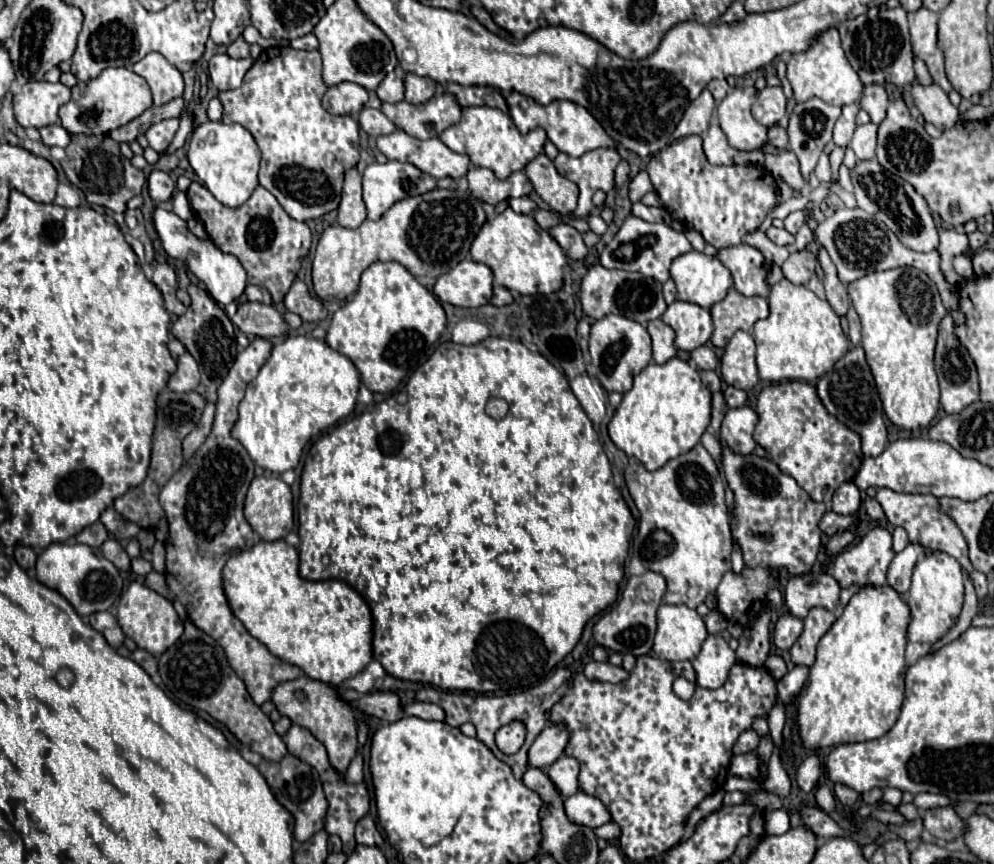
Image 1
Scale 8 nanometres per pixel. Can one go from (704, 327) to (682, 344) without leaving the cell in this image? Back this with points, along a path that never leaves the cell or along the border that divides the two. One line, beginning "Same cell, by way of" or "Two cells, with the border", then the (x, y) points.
Same cell, by way of (703, 337)

